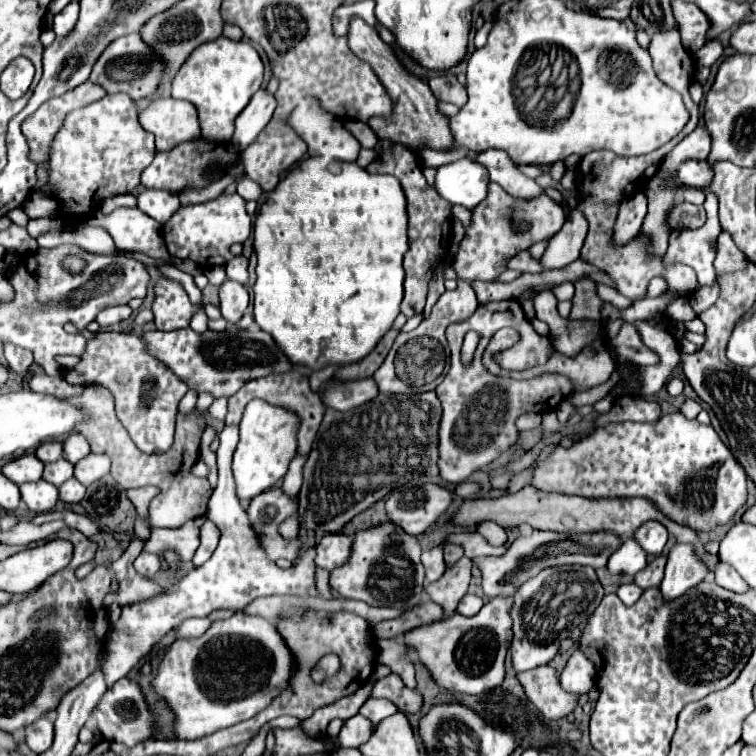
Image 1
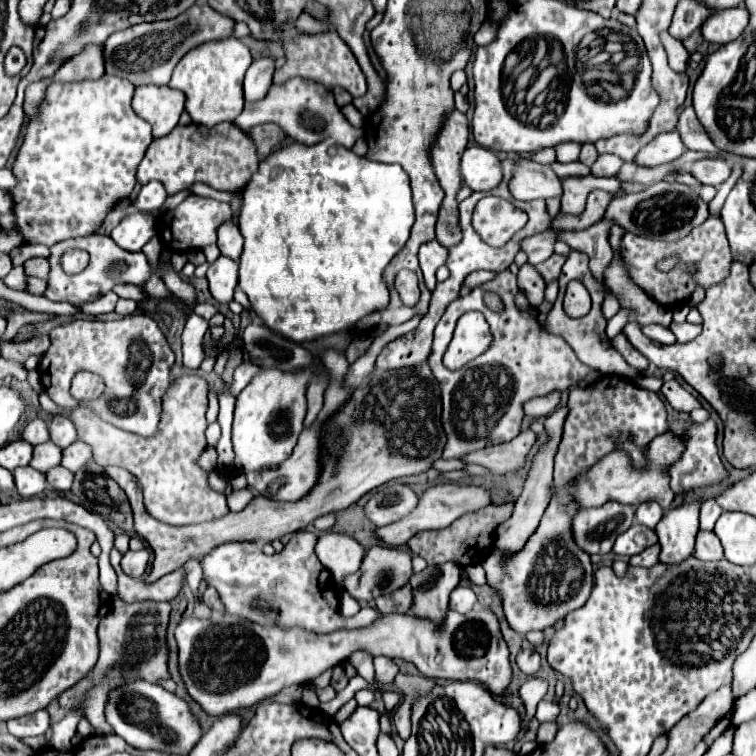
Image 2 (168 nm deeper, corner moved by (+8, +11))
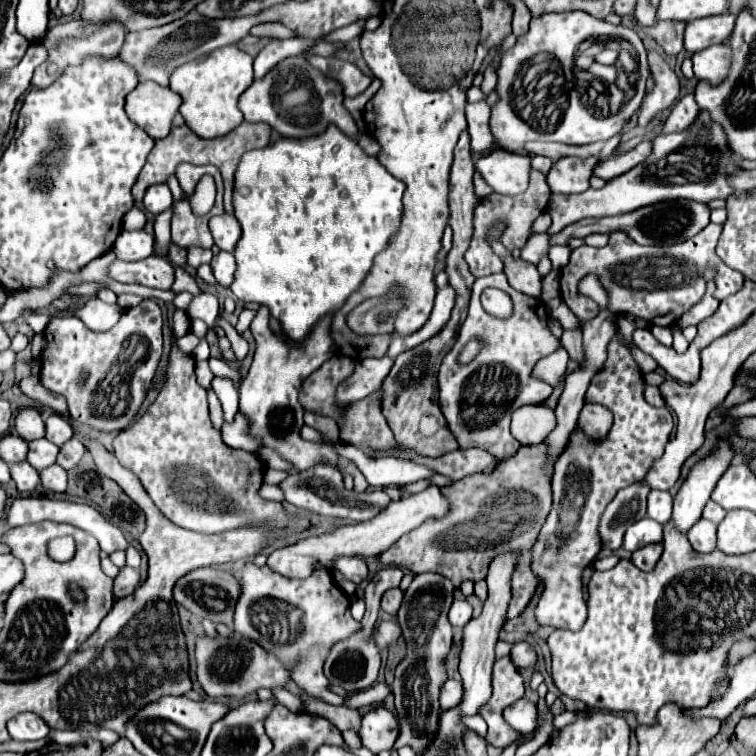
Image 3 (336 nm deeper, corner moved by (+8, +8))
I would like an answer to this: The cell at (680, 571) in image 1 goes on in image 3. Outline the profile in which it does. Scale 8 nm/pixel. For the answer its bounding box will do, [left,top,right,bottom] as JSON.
[670,441,734,533]

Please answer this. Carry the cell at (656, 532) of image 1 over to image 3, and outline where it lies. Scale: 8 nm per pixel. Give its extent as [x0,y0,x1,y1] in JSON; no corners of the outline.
[648,491,672,523]

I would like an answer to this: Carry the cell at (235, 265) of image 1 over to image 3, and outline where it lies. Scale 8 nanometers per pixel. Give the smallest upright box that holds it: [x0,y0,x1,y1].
[210,215,242,251]

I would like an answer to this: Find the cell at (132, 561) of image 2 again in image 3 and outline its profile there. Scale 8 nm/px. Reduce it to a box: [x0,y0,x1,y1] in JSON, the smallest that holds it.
[114,567,140,597]

